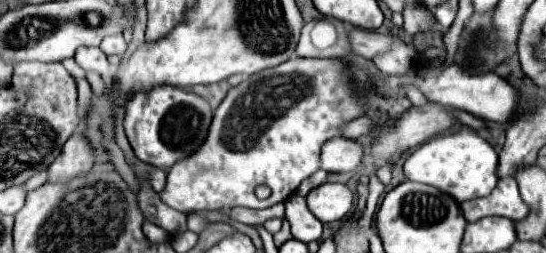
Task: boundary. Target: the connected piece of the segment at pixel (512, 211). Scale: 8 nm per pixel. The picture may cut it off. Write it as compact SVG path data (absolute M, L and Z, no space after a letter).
M513 177L501 179L489 197L461 203L461 209L469 223L475 223L477 219L483 219L487 215L499 215L517 221L529 213L529 207L523 203L517 181Z

